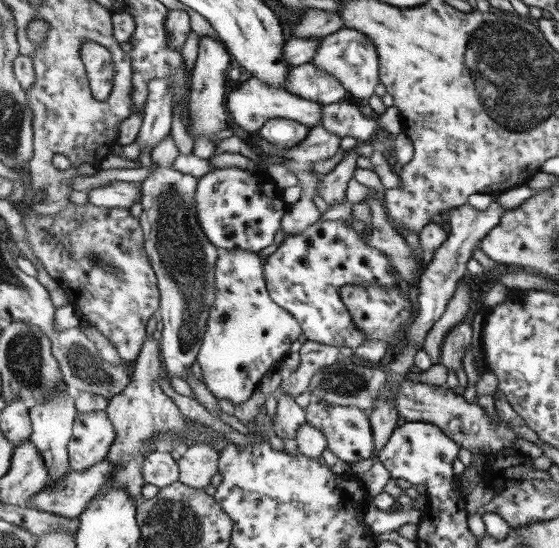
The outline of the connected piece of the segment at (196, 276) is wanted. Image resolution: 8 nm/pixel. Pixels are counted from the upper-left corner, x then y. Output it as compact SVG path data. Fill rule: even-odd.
M170 133L153 148L151 172L143 182L140 223L160 287L158 318L164 325L159 336L162 360L169 376L185 379L189 367L199 356L218 295L216 264L220 250L207 238L198 219L196 190L199 178L173 168L179 156L181 150Z

